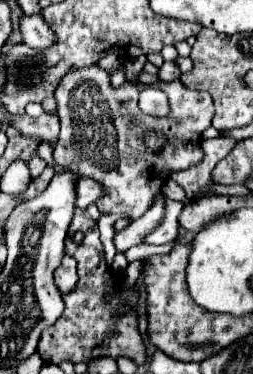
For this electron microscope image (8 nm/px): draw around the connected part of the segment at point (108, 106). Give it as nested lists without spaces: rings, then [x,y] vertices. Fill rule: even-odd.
[[[99,66],[71,70],[57,86],[57,110],[61,120],[59,144],[55,148],[55,162],[69,168],[71,146],[77,146],[77,176],[97,180],[105,196],[97,200],[101,214],[129,214],[143,216],[155,194],[169,178],[169,170],[185,170],[203,160],[203,132],[213,120],[213,98],[207,92],[193,92],[177,82],[155,82],[151,88],[161,88],[169,96],[171,112],[167,118],[143,114],[139,110],[139,92],[145,86],[139,82],[125,82],[119,88],[111,86],[111,74]],[[143,130],[161,130],[169,136],[169,144],[161,152],[149,152],[141,140]]]

